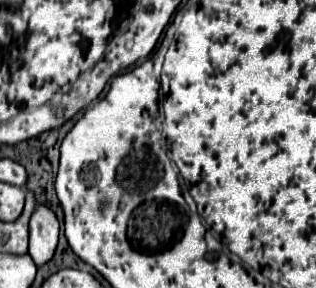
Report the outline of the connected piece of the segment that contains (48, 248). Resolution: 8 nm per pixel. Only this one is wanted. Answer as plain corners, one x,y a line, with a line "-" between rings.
38,205
38,209
30,219
30,239
28,239
30,241
28,255
34,259
38,267
42,267
54,257
58,245
58,231
60,225
54,211
48,209
46,205

